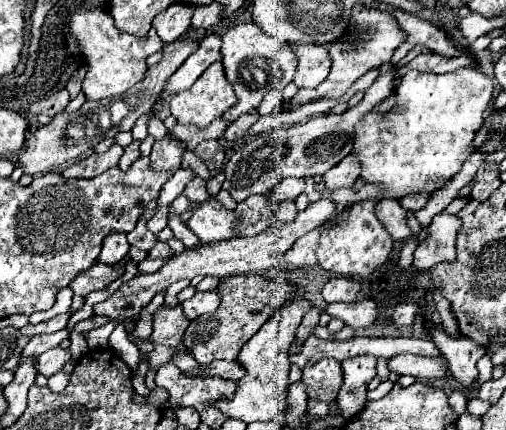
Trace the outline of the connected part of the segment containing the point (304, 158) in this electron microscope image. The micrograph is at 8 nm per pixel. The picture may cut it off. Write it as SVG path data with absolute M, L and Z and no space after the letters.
M393 70L381 74L373 86L365 92L365 98L359 106L349 108L343 114L323 114L311 118L305 124L295 124L291 128L275 128L271 132L263 132L251 140L247 140L225 164L225 182L223 188L231 194L235 202L245 200L251 194L267 194L271 192L283 178L309 178L315 174L325 174L333 166L337 166L351 150L353 136L359 118L363 118L377 102L387 98L393 90Z

